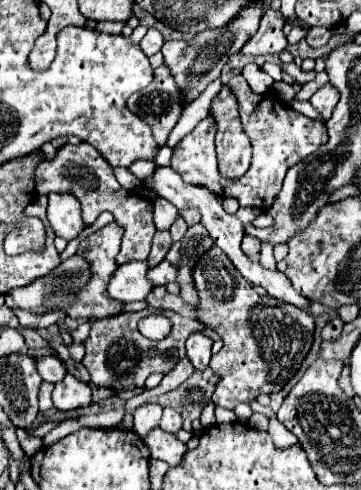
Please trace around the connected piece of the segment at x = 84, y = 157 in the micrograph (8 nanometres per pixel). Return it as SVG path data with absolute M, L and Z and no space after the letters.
M89 142L81 144L65 144L55 152L53 160L47 160L41 152L41 162L35 170L35 192L37 194L51 194L51 192L67 192L73 194L81 202L83 222L91 226L97 216L109 210L115 216L115 222L125 230L123 234L123 250L117 254L117 264L127 264L133 260L145 260L151 250L153 234L157 232L153 224L153 204L145 198L127 192L117 182L111 164L101 158L101 154Z

